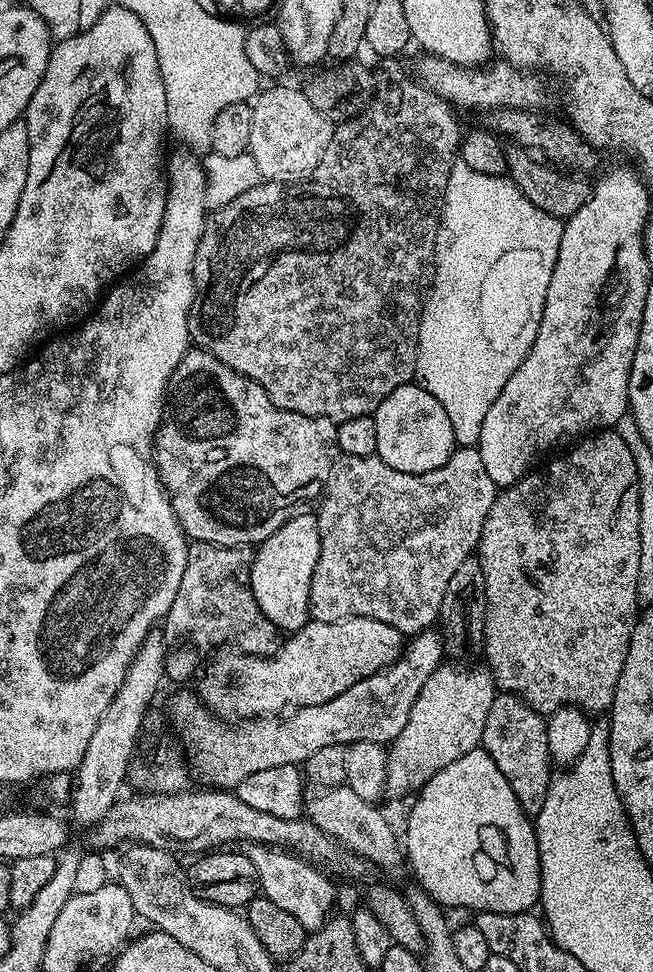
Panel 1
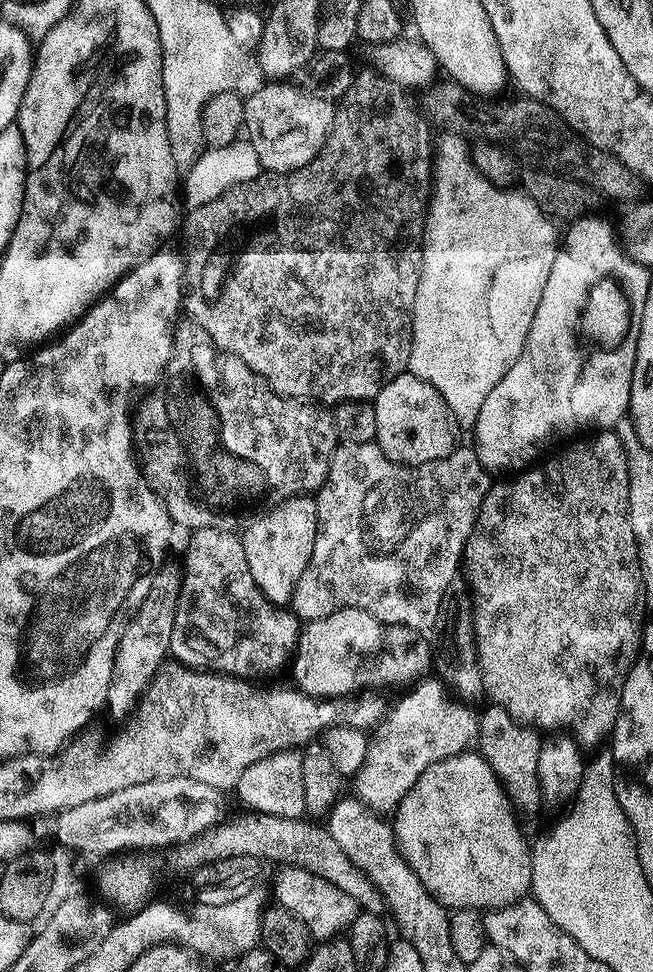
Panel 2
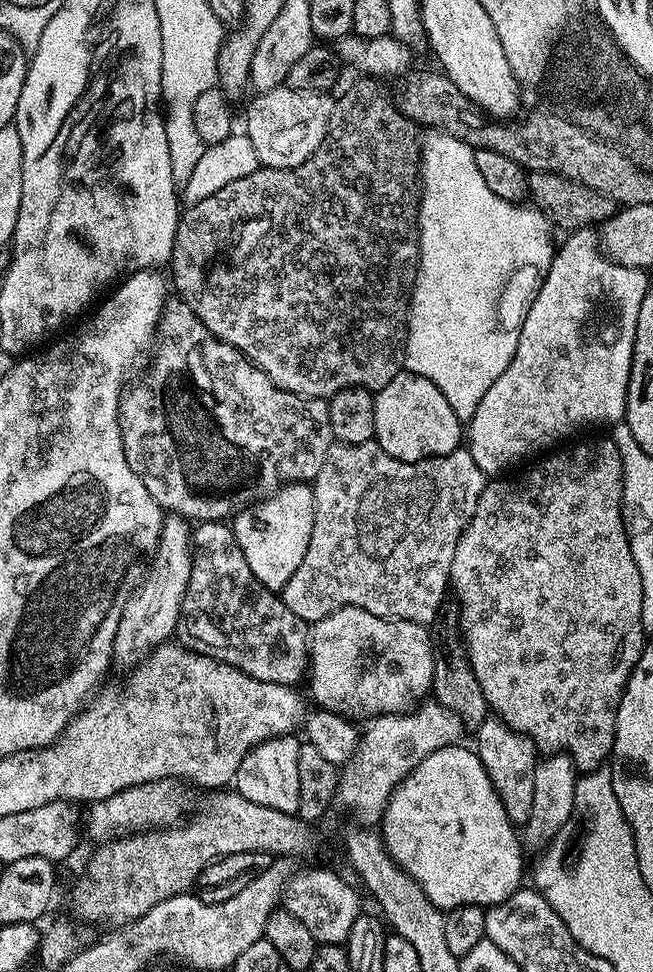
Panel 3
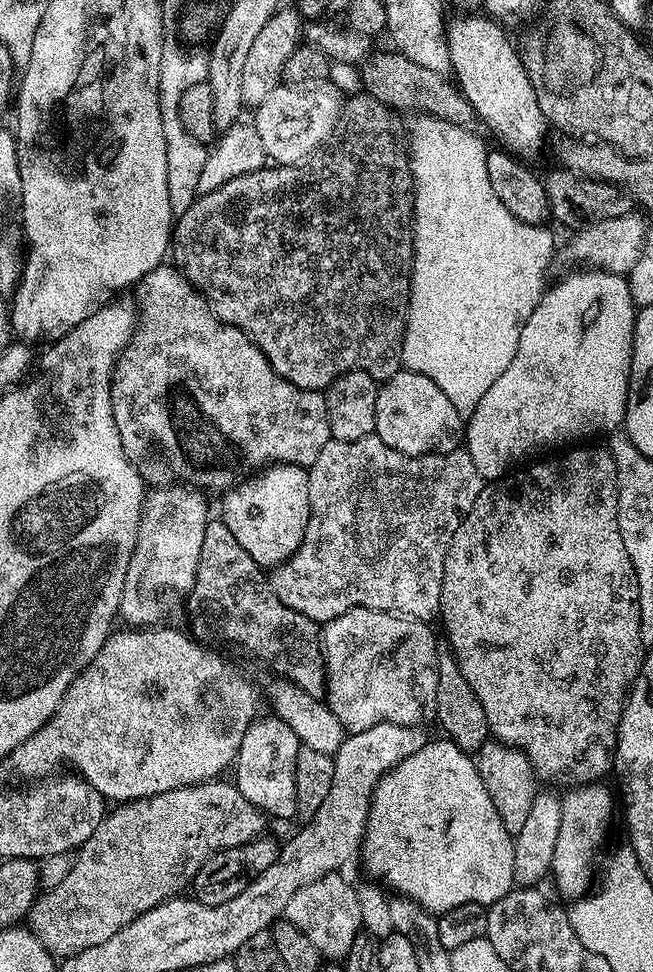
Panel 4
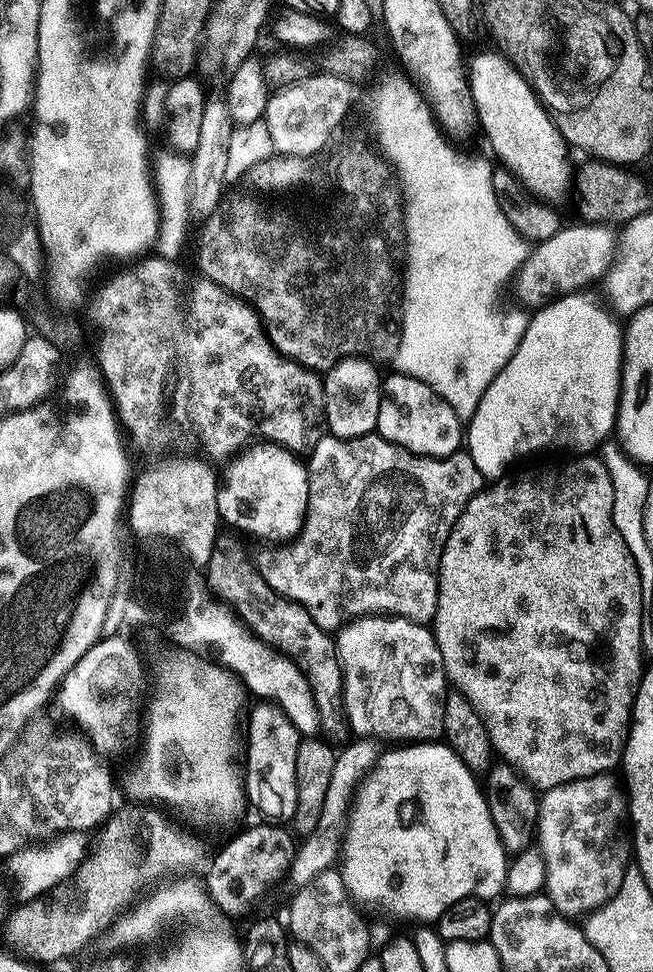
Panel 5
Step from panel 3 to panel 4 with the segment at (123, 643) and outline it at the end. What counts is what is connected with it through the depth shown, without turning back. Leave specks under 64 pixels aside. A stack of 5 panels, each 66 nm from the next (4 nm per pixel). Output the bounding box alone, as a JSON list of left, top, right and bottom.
[119,488,210,628]

